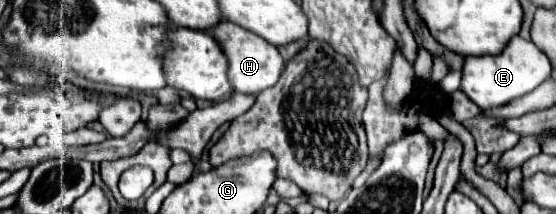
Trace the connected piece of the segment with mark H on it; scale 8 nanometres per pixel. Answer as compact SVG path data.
M223 21L213 29L213 37L221 43L221 47L225 49L227 57L229 57L229 79L231 85L245 95L259 95L263 89L273 87L279 77L283 75L285 69L285 61L281 57L281 53L277 51L275 45L267 43L263 37L231 23L231 21Z

